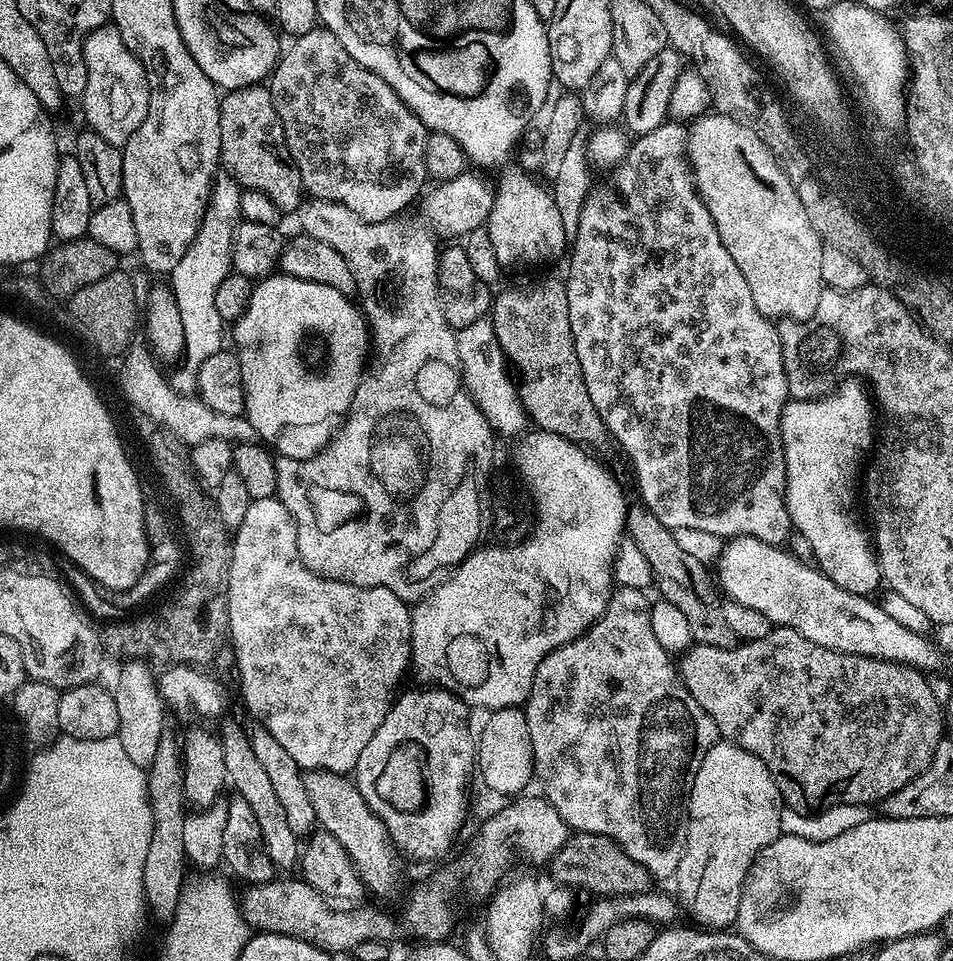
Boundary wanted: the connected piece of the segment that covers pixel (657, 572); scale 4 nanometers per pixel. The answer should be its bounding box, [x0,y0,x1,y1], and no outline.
[626,502,738,648]

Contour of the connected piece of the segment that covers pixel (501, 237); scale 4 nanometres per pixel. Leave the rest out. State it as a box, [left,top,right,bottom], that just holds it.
[486,176,569,269]

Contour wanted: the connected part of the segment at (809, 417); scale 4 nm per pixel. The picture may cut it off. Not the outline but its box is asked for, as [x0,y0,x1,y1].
[782,378,882,597]

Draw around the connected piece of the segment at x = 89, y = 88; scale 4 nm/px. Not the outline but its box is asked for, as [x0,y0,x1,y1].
[82,26,150,146]

